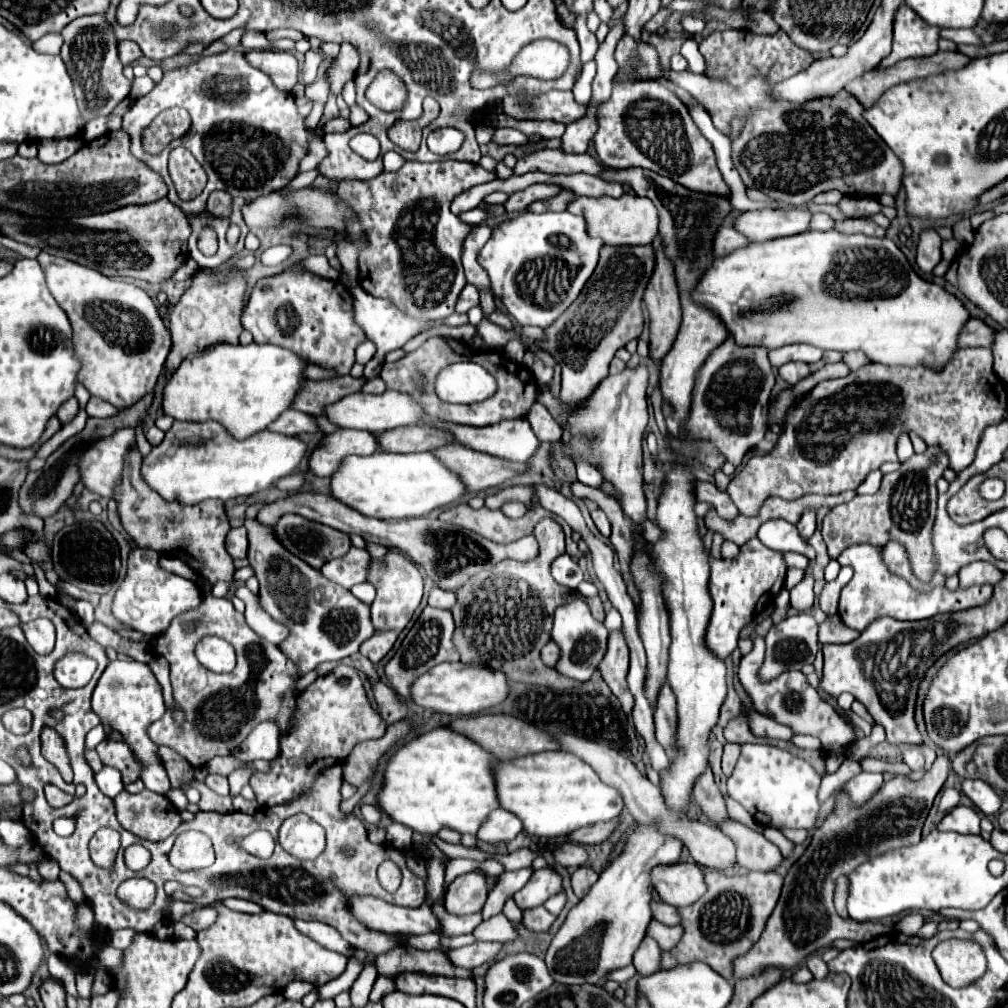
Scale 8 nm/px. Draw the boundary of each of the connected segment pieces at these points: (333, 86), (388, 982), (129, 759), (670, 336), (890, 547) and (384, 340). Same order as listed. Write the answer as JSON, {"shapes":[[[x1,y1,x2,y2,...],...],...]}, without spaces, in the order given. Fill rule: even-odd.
{"shapes":[[[341,44,339,54,333,58,333,64,327,66,325,74,329,80,329,92,339,96,345,82,353,80,359,66,359,54,351,44]],[[378,975,369,995,369,1000,372,1002,377,1002,381,1000,385,994,391,993,393,991,395,991,394,980,383,975]],[[103,740,95,750,101,756,105,766,113,766,113,768,121,770,123,784,135,782,139,778,139,764,135,762,135,756,131,754,131,748,127,750,125,742]],[[661,234,659,238,655,238,655,242,651,242,651,246,655,250,655,270,651,274,651,282,647,284,643,300,647,304,651,318,651,344,649,344,651,358,661,360,675,342,675,334,679,332,679,322,681,322,681,310,679,310,679,292,675,290,675,274,671,274,671,262,667,262,667,254,663,254]],[[889,542,887,546,883,546,881,548,881,556,883,556,883,562,885,562,887,570,891,570,893,574,899,574,907,582,911,582,911,586,915,590,923,592,923,582,919,582,913,576,911,566,909,566,909,560,907,560,907,554,905,554,905,548,899,546,899,542]],[[355,286,351,290,353,294,353,310,355,310,355,324,359,324,365,332,365,336,377,346,377,354,375,358,365,366,365,378,377,378,379,376,379,370,381,370,381,364,383,364,383,356,391,350,397,350,401,348,407,340,411,340,413,336,417,336,421,332,421,328,427,324,425,320,417,320,417,318,411,318,407,314,403,314,401,310,395,308,393,302,385,300,385,298,375,298,371,294,367,294,361,286]]]}

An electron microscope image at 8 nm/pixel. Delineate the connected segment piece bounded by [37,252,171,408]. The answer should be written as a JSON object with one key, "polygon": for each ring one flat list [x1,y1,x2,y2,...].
{"polygon":[[41,252,37,256,37,260,45,272,51,294,55,296,57,304,65,310,65,314,71,322,71,328,73,328,71,342,73,342,75,358,79,358,79,362,83,362,77,380,89,390,89,394,99,396,117,408,131,406,131,402,139,402,139,398,143,398,143,394,147,394,147,390,155,388,155,382,163,368,163,362,171,350,171,334,165,328,153,300,141,288,121,282,121,280,115,280,115,278,107,278,107,276,99,274,97,270,79,266,77,262,57,258,47,252]]}

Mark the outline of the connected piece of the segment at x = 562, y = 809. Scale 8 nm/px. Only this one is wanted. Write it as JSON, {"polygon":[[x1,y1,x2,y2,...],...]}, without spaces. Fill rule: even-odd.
{"polygon":[[563,750,529,754,527,758,511,758,511,762,495,760,493,774,501,808,513,812,531,836,569,836,577,828,613,820,623,808,623,800,615,788,607,786,595,770,587,766,587,762]]}

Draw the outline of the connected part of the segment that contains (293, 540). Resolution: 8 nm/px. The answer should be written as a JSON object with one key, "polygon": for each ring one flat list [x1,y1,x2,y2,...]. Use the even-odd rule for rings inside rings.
{"polygon":[[285,514,275,524,275,532,287,550,313,568,321,568,331,558,341,558,351,548,349,534,297,514]]}

